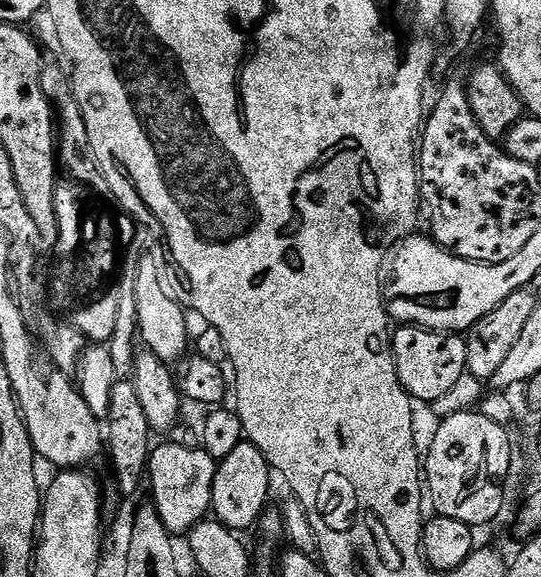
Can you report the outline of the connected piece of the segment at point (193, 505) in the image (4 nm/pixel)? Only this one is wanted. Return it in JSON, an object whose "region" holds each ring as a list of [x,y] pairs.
{"region":[[[161,444],[152,449],[149,454],[149,466],[147,469],[148,487],[153,487],[151,503],[156,508],[159,518],[166,530],[174,537],[184,537],[200,521],[210,515],[213,506],[213,483],[217,473],[218,461],[212,460],[209,455],[200,448],[193,446],[188,448],[185,444]]]}

